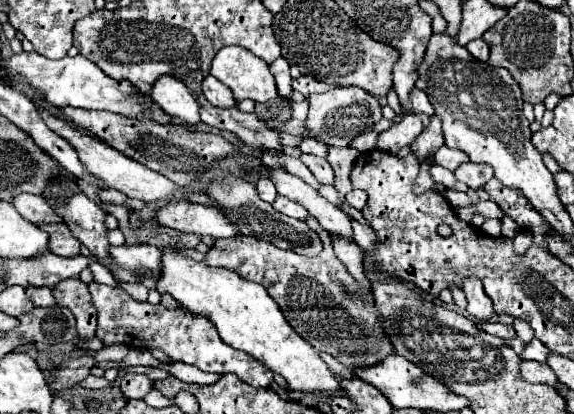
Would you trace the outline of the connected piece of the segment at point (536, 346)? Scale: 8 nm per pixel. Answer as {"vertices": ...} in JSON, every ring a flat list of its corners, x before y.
{"vertices":[[533,337,527,345,525,345,525,351,521,353,521,357,523,359,535,359,535,361,539,361,539,363,545,363,545,359,547,359,547,347,537,339,537,337]]}

